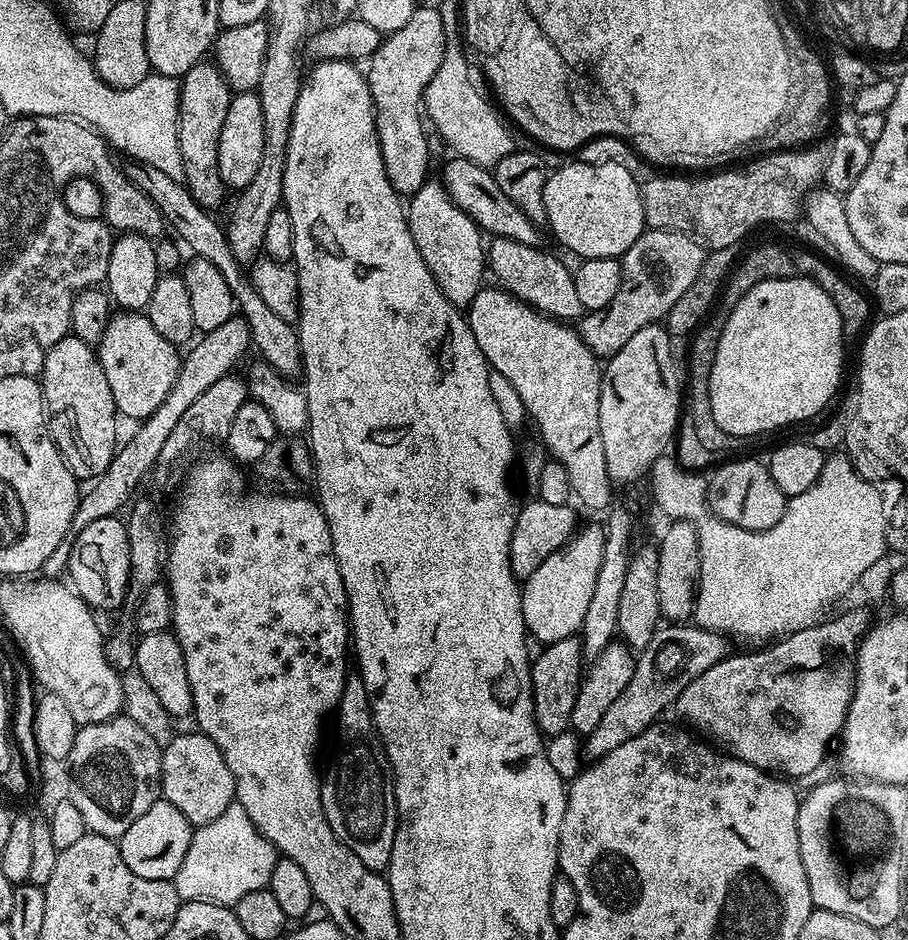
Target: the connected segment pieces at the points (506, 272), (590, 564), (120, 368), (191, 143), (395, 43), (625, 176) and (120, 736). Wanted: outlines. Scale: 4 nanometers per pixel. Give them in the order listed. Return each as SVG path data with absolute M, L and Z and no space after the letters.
M495 237L486 248L486 264L496 275L495 283L529 304L537 312L551 316L561 322L576 322L585 315L582 301L574 287L573 269L567 268L556 256L551 256L544 248L522 246L510 238Z
M598 523L588 524L572 533L572 537L550 558L542 562L523 581L520 601L524 615L524 627L533 641L540 640L541 645L553 644L562 638L577 635L590 607L590 598L598 582L598 570L602 564L604 531Z
M120 310L112 315L106 334L100 339L98 355L121 417L143 422L162 406L179 376L182 356L176 352L179 352L177 345L166 342L143 311Z
M214 62L195 64L180 80L178 146L182 154L183 184L194 202L207 210L215 210L226 195L222 173L218 170L218 138L222 138L222 122L226 122L226 110L230 110L233 95L228 79Z
M415 7L412 18L402 28L389 33L369 60L366 79L375 106L376 133L383 164L396 192L411 196L428 179L428 140L422 128L423 96L445 54L445 27L439 7Z
M565 162L560 168L549 171L548 181L546 182L546 190L544 191L544 205L546 206L546 214L548 215L547 227L552 228L552 232L576 255L576 258L589 260L590 258L620 258L626 250L630 250L630 246L634 246L634 242L646 230L644 222L644 207L642 206L642 198L640 190L642 185L630 176L629 171L623 166L616 166L613 162L606 165L596 166L590 164L581 164L579 162Z
M121 714L97 724L86 724L76 729L74 746L70 750L67 762L72 773L72 793L70 799L82 814L88 832L97 836L118 838L137 818L142 818L156 800L161 799L160 771L162 770L162 747L146 734L125 714Z

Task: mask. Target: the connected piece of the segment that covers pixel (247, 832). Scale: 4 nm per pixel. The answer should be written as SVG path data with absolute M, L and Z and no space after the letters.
M233 803L214 822L193 831L190 850L174 881L181 901L209 900L212 904L235 906L246 894L268 887L278 859L275 846L250 822L242 805Z

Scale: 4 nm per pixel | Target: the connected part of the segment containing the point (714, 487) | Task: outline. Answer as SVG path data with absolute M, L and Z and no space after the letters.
M733 458L711 473L713 476L708 480L708 507L728 524L761 532L782 518L786 497L782 490L778 490L778 482L770 478L767 463L740 459Z

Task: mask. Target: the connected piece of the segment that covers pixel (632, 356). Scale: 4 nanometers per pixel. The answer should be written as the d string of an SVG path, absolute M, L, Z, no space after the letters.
M651 324L618 354L607 357L600 377L600 401L598 402L598 430L602 430L602 450L606 454L606 470L610 474L613 485L635 485L640 479L649 475L652 464L660 456L669 451L680 424L682 411L682 372L676 369L676 356L672 353L673 337L667 327Z

